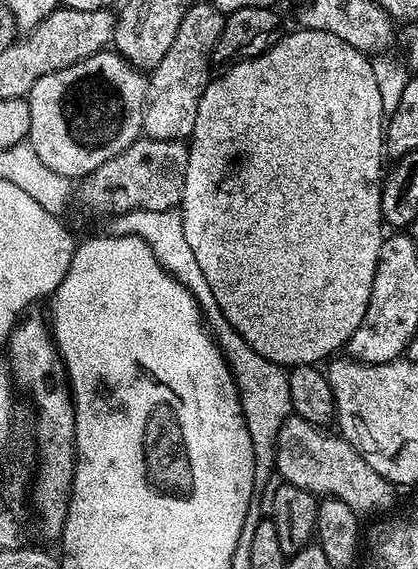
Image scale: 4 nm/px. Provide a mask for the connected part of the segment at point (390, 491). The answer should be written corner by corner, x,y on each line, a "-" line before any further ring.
286,419
276,441
274,466
277,474
285,482
313,491
315,496
344,501
344,505
356,512
389,512
389,507
394,503
395,484
376,473
376,469
372,469
372,465
364,461
356,447
337,434
334,435
329,435
326,429
307,419

